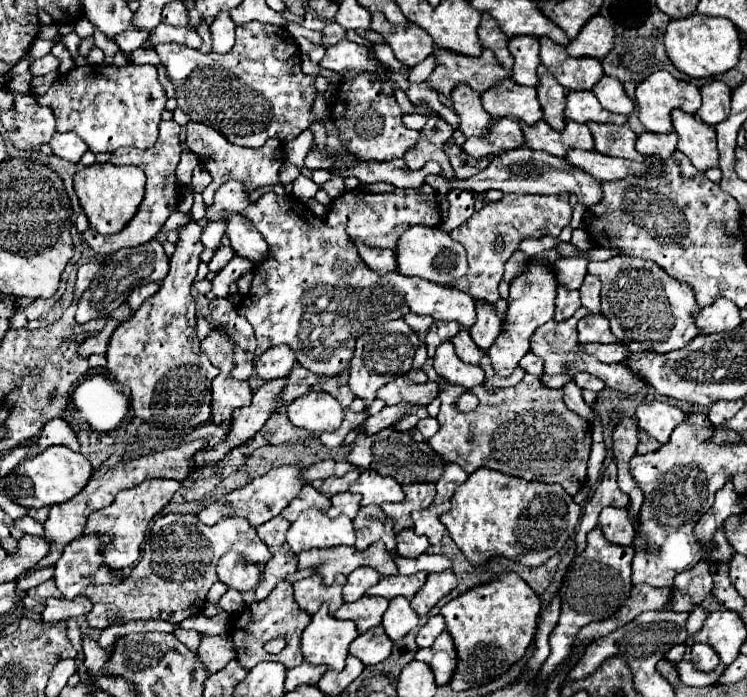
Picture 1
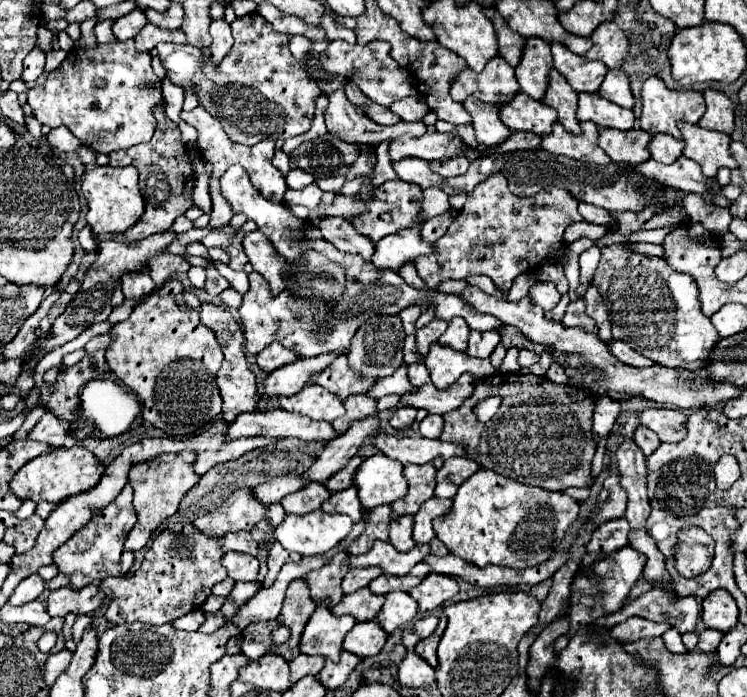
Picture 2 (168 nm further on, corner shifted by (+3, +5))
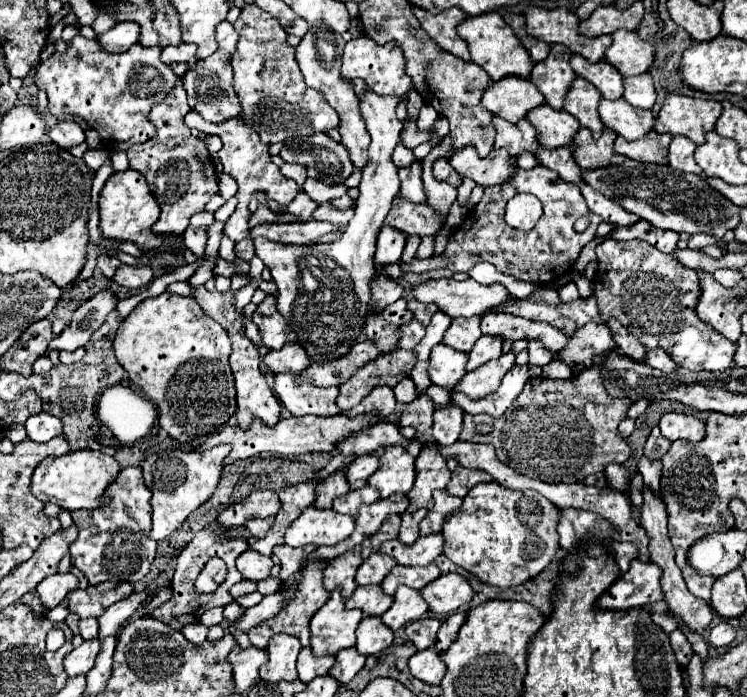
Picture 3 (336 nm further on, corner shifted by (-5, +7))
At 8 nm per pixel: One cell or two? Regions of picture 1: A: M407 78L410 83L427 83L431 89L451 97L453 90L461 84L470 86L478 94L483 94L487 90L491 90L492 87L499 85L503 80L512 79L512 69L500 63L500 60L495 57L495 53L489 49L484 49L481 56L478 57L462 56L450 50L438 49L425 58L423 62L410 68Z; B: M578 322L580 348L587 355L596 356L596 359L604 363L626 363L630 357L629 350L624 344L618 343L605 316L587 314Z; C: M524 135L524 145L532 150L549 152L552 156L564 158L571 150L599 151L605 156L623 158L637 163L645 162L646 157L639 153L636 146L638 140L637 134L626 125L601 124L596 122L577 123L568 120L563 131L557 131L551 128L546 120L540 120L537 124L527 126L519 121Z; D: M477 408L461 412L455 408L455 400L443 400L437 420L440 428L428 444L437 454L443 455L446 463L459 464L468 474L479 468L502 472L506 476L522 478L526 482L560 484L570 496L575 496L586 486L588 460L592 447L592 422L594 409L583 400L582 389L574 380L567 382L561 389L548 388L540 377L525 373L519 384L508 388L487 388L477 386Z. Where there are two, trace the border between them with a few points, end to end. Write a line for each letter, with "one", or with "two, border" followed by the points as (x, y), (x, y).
A: two, border (435, 53), (436, 63), (434, 69), (425, 80), (426, 82)
B: two, border (617, 343), (590, 342), (581, 344)
C: two, border (587, 123), (586, 126), (593, 136), (595, 150)
D: two, border (562, 389), (564, 403), (591, 423)

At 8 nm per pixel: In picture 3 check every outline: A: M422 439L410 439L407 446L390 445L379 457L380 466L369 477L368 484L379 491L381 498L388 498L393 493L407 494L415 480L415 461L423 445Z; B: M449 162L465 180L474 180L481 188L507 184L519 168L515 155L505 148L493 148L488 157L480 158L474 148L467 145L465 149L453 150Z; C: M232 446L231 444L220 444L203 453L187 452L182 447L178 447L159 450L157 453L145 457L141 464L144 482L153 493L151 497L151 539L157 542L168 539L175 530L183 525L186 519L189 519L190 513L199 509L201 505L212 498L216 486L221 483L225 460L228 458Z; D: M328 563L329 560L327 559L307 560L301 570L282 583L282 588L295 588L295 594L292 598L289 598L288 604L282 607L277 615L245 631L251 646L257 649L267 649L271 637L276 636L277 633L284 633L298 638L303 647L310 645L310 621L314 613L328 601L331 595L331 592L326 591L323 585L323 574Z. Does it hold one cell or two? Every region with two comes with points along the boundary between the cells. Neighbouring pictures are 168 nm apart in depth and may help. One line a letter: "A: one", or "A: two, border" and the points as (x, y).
A: one
B: one
C: one
D: one

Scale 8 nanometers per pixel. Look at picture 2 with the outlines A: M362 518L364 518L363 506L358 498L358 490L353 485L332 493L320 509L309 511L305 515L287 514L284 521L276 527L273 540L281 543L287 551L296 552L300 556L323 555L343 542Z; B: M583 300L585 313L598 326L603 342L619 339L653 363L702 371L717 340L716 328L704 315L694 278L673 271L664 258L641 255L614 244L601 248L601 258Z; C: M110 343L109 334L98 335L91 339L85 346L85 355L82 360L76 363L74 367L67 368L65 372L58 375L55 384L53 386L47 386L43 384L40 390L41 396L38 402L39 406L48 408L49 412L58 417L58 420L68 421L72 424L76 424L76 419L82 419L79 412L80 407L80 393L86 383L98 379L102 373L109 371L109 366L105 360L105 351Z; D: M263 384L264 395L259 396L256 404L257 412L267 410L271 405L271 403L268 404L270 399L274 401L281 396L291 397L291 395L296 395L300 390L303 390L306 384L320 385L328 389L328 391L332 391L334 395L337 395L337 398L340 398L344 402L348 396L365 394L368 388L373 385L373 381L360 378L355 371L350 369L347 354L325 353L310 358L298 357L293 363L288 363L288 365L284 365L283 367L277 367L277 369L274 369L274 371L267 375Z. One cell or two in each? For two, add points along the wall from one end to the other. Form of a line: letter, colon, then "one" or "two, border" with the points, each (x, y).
A: two, border (320, 508), (330, 514), (345, 513), (354, 524)
B: two, border (592, 281), (606, 307), (611, 336), (613, 338)
C: one
D: two, border (339, 354), (329, 365), (313, 373), (308, 378), (309, 383)

